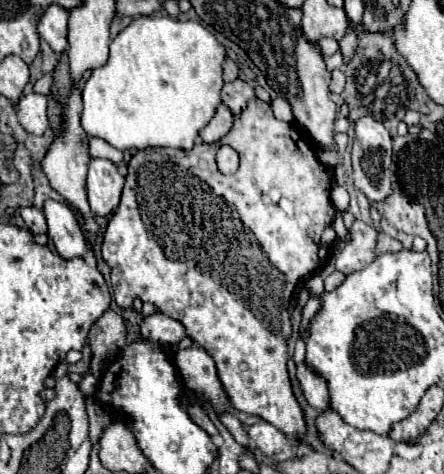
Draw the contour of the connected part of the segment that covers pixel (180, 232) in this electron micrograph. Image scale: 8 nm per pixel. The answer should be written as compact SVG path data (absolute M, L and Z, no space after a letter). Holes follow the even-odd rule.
M252 98L248 102L248 106L240 114L234 116L232 130L220 142L214 142L214 144L200 142L192 150L174 150L174 148L144 148L144 150L138 150L132 156L132 160L128 162L128 176L126 176L126 184L122 188L120 206L118 206L118 210L114 212L114 216L110 218L108 226L106 226L104 244L102 244L102 258L112 268L112 288L114 288L116 304L120 308L130 308L132 300L136 296L140 296L144 302L152 302L160 312L164 312L170 318L182 322L184 328L186 328L186 334L190 336L190 340L194 344L202 346L214 358L216 368L218 368L218 378L220 378L232 406L240 412L260 416L262 420L274 424L278 430L282 430L284 434L288 434L294 440L298 438L298 434L302 434L306 430L306 424L304 424L302 410L300 410L300 406L298 406L298 402L292 394L292 384L290 384L290 378L288 378L288 372L286 372L286 360L288 360L286 340L292 334L288 302L290 302L290 296L292 296L296 284L320 266L320 260L318 260L320 236L322 236L324 228L332 224L334 214L336 214L336 210L332 206L332 200L330 200L330 190L332 190L330 174L326 172L324 164L318 160L318 156L316 156L314 148L310 146L310 142L306 140L306 136L302 136L302 132L294 124L276 120L274 114L272 114L270 104L266 104L258 98ZM220 144L228 144L240 154L240 168L234 176L224 176L216 168L214 156L216 156L216 148Z

